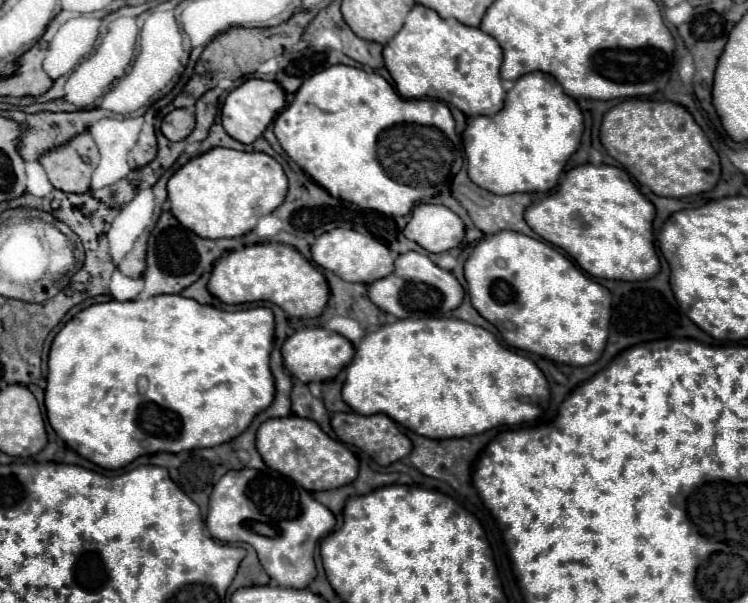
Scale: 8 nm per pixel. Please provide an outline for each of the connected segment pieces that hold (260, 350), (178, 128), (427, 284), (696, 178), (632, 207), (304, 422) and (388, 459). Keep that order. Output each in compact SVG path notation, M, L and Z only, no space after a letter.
M161 294L153 298L139 298L131 302L105 302L105 304L93 304L79 314L75 314L53 338L51 352L49 352L49 372L47 372L47 388L45 388L45 408L47 418L57 436L73 448L79 456L91 460L93 464L105 468L105 470L119 470L127 464L131 464L135 458L145 454L157 454L157 452L171 452L179 454L183 450L197 450L197 448L213 448L223 442L229 442L243 434L253 418L271 406L275 396L275 380L269 368L269 352L273 348L273 332L275 332L275 320L273 312L269 308L257 306L249 310L239 312L225 312L213 306L203 306L191 298L183 298L181 294Z
M189 108L173 110L163 118L163 124L161 124L161 132L165 134L165 138L175 142L185 140L193 132L193 128L195 128L195 114Z
M407 252L397 256L393 274L371 282L367 288L369 300L383 312L393 314L395 318L445 318L461 306L465 296L463 286L451 272L439 268L429 260L429 256L419 252Z
M631 98L615 108L611 108L601 124L601 144L613 156L641 186L651 188L657 196L667 198L683 198L689 194L699 194L705 190L711 190L721 176L719 156L709 144L703 130L695 124L693 116L679 104L673 102L655 102L655 100L643 100L643 98Z
M583 164L565 174L559 190L539 204L531 204L525 210L525 220L533 232L537 232L543 240L553 246L565 250L587 274L595 278L607 280L623 280L623 282L641 282L659 274L659 258L653 246L653 218L655 206L637 190L631 176L617 166L593 166Z
M293 414L263 422L257 430L257 450L269 468L285 474L287 478L293 478L309 492L347 486L357 478L359 472L359 462L345 444L329 438L317 422Z
M339 412L331 418L331 426L335 430L335 434L339 436L341 442L345 444L351 444L351 446L357 446L359 450L367 452L371 458L375 458L377 464L381 466L389 466L401 458L405 458L411 450L413 450L413 444L411 440L397 428L397 424L385 416L385 414L373 414L373 416L359 416L359 414L345 414L345 412Z

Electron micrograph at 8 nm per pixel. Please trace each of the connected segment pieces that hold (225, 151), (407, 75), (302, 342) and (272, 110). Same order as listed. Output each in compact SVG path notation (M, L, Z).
M213 148L185 166L181 166L167 182L171 190L171 214L201 238L239 238L251 232L257 218L271 214L287 194L287 176L277 160L263 152L237 152L229 148Z
M417 4L405 18L405 24L399 34L391 38L391 42L383 48L385 66L395 82L397 92L403 98L433 98L441 100L445 104L457 106L465 116L493 116L497 110L501 110L505 102L505 88L501 86L501 46L495 38L489 38L489 34L481 32L479 28L465 26L453 18L439 18L435 10L429 10L421 4Z
M303 328L303 330L295 332L293 336L289 336L285 340L281 354L283 354L285 368L295 378L309 384L309 382L333 380L353 360L355 348L347 338L343 338L337 332L331 332L331 330L325 330L325 328Z
M249 78L225 98L225 104L223 104L223 110L221 110L223 128L227 130L227 134L231 138L235 138L243 144L253 144L257 138L263 136L265 128L283 110L283 106L285 106L285 92L277 82Z

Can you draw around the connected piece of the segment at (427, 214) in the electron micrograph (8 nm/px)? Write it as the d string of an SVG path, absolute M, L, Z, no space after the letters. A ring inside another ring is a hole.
M419 204L411 212L411 220L403 234L427 252L439 254L457 248L465 238L463 220L445 206Z

